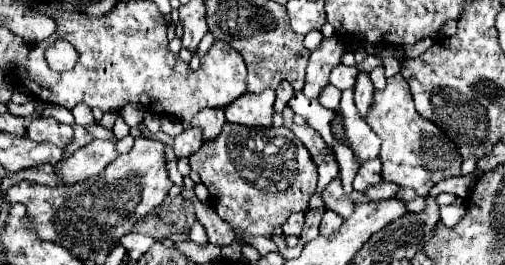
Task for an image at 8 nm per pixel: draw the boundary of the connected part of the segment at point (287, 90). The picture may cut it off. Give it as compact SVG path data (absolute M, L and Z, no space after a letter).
M281 81L281 85L277 87L277 99L275 99L274 103L274 111L277 111L277 113L281 113L283 111L283 107L287 105L287 101L293 97L293 87L287 83L287 81Z

